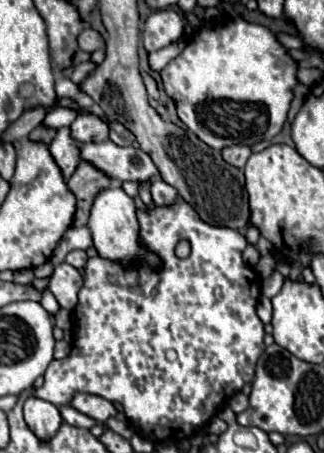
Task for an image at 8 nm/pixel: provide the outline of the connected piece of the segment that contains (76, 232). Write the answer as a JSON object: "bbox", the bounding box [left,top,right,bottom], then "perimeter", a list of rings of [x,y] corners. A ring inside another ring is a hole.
{"bbox":[51,226,93,266],"perimeter":[[[87,226],[69,228],[69,230],[63,234],[59,246],[55,248],[51,262],[57,266],[57,264],[65,262],[65,256],[67,256],[71,250],[87,250],[89,246],[93,246],[93,240],[91,240],[91,232],[89,232]]]}

